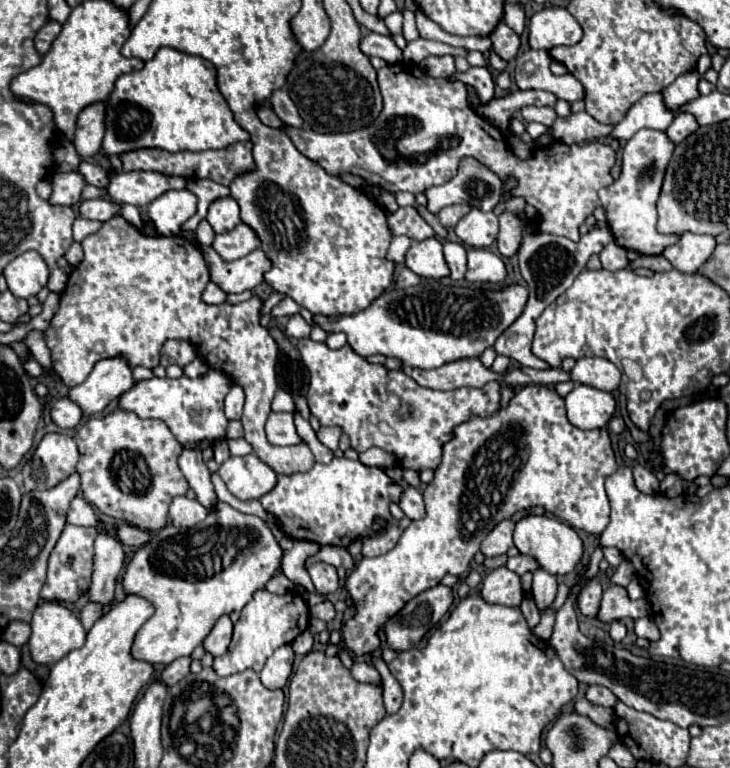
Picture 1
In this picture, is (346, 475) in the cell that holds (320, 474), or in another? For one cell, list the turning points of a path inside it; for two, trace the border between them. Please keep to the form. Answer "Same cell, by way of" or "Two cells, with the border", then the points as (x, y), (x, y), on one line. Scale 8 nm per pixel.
Same cell, by way of (333, 478)

